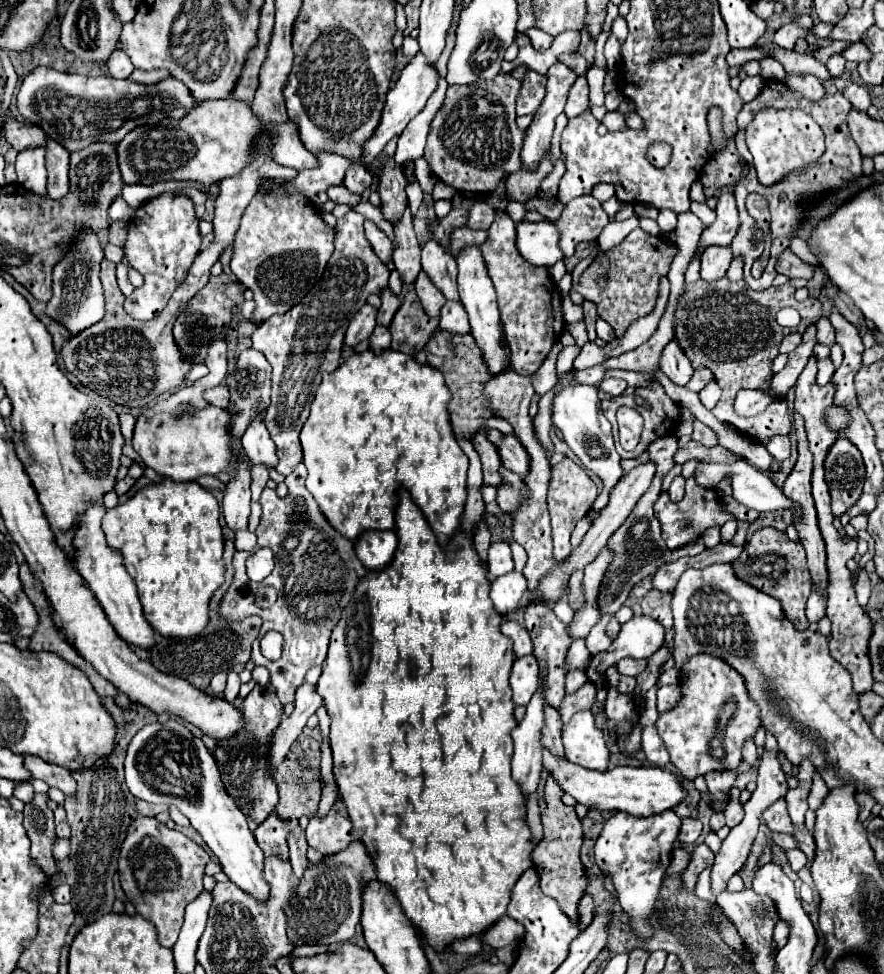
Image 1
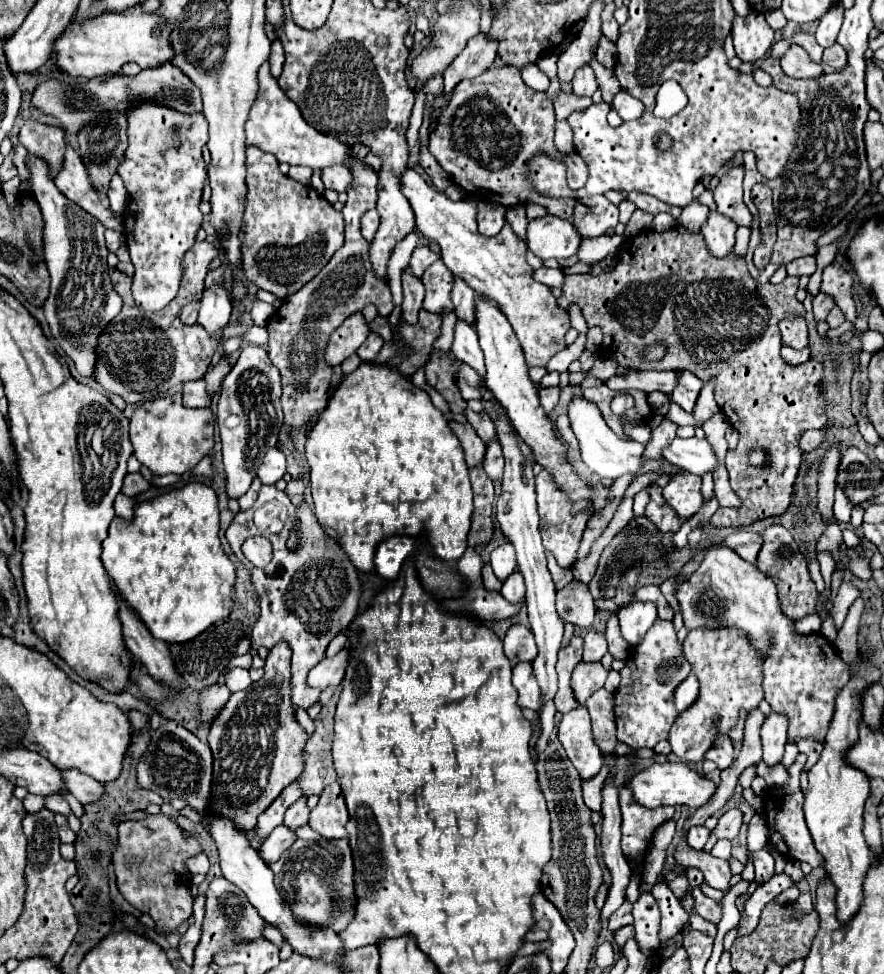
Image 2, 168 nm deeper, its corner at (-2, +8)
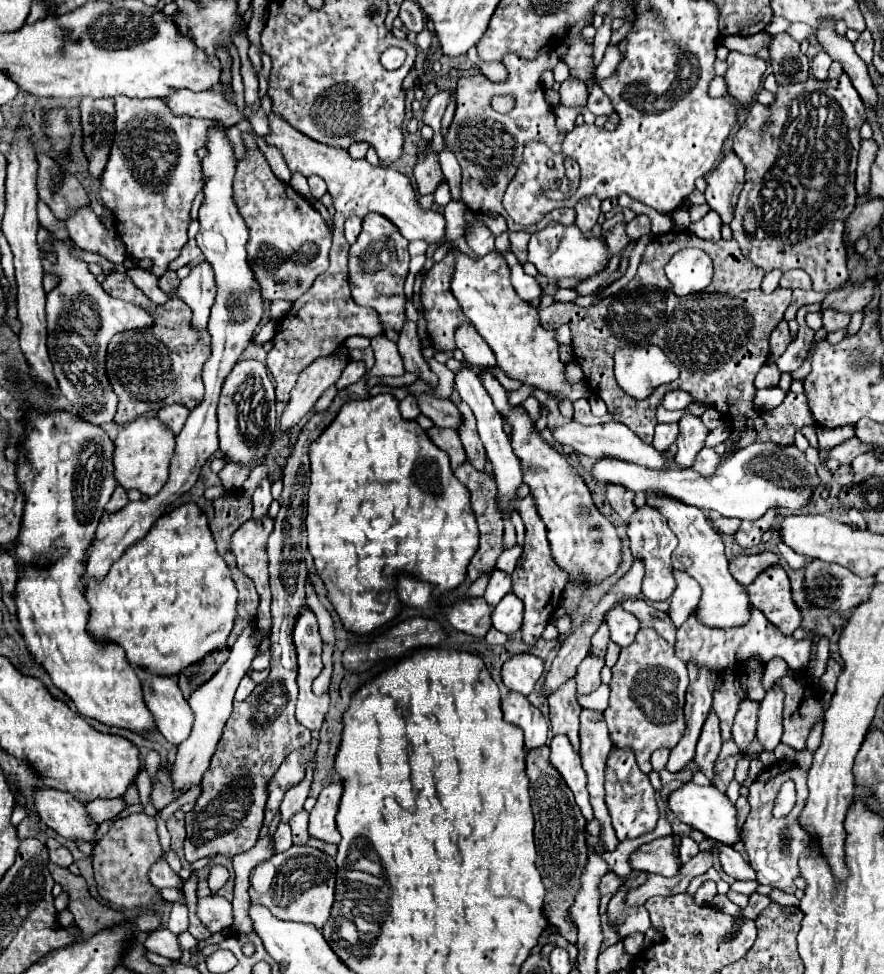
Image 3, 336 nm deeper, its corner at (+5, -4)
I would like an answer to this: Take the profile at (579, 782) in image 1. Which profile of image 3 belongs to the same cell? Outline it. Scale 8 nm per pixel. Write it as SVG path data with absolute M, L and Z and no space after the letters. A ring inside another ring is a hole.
M688 781L680 789L670 791L668 805L670 805L670 811L678 817L678 821L702 831L710 839L718 839L718 841L722 841L726 845L734 845L734 843L740 841L740 829L736 825L736 807L714 785L700 787L696 783Z

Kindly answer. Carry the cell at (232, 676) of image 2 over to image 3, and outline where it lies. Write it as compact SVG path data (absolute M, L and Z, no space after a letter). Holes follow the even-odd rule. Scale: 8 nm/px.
M244 675L244 679L240 681L240 685L238 685L238 689L236 689L236 701L244 701L250 693L252 693L252 689L256 687L256 683L248 677L248 675Z

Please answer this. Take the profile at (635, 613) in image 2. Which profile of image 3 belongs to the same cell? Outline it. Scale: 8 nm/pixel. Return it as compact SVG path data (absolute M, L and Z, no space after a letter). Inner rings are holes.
M622 607L610 609L606 615L606 623L610 627L612 641L620 647L628 647L636 637L636 633L640 631L640 621L632 613L624 611Z

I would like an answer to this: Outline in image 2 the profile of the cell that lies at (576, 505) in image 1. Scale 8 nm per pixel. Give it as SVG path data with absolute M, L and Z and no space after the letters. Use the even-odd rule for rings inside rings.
M543 469L537 477L537 503L539 503L539 515L541 515L541 539L543 539L543 547L553 551L559 567L573 567L573 563L577 561L575 553L579 551L579 541L583 537L583 529L587 527L587 515L579 513L579 515L571 515L571 501L567 497L567 493L563 493L561 489L557 489L553 477Z

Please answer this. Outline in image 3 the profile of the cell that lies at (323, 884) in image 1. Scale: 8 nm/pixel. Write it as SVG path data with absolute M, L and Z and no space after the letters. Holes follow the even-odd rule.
M292 845L288 851L278 853L250 873L250 899L262 903L272 911L274 917L284 921L302 921L312 923L322 929L332 911L334 903L334 885L336 885L336 863L334 857L316 849L316 847L298 847Z

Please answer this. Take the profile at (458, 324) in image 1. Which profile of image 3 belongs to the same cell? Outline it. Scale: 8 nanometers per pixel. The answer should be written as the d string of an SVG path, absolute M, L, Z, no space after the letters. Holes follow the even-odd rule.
M462 361L462 367L460 371L456 371L456 389L462 397L462 401L472 409L474 417L476 417L476 423L478 423L478 435L484 443L484 449L486 449L486 457L488 461L492 463L492 473L494 473L494 479L496 479L496 485L498 485L498 507L500 507L500 513L504 515L504 511L508 509L508 505L518 497L518 487L524 483L524 473L522 473L522 463L520 459L516 457L516 453L512 451L512 445L510 445L510 437L504 433L504 427L502 427L502 415L496 411L492 399L488 397L486 389L482 387L480 383L480 377L478 373L472 371L472 367L468 365L468 361Z

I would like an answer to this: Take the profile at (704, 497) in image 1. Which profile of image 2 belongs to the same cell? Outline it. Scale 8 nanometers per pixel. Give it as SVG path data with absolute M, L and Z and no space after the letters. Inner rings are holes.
M649 485L647 487L649 495L651 495L651 501L647 503L645 507L645 517L649 521L653 521L661 531L665 533L677 533L677 529L683 525L681 519L675 517L675 513L671 511L671 507L663 501L663 495L661 495L661 487L657 485Z

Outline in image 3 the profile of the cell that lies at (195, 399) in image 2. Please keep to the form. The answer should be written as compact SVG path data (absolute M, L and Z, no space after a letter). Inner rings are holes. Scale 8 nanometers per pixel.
M172 403L172 405L166 405L158 411L158 419L162 419L176 435L182 431L188 415L190 415L190 411L182 403Z

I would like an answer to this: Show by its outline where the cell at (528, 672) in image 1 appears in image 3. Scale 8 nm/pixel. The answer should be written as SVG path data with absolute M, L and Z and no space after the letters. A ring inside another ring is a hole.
M508 691L508 695L502 699L502 713L506 721L518 725L524 731L526 749L540 747L548 741L548 719L528 701L526 695Z

